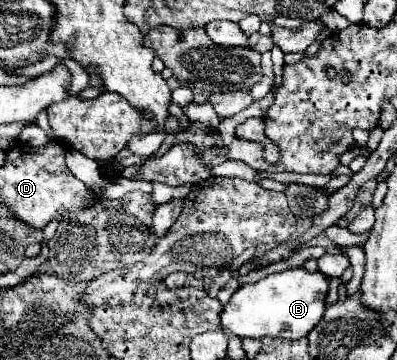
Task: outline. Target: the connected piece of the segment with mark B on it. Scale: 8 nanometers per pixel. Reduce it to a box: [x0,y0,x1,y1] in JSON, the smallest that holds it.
[221,268,329,340]

